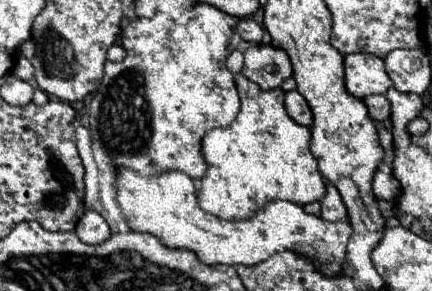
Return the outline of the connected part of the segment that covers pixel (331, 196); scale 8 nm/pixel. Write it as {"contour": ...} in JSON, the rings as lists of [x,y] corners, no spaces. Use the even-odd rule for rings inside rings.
{"contour":[[[326,181],[326,195],[322,197],[322,217],[326,221],[340,221],[346,219],[346,207],[342,203],[342,197],[338,193],[338,189],[334,189],[334,185],[330,185],[330,181]]]}

